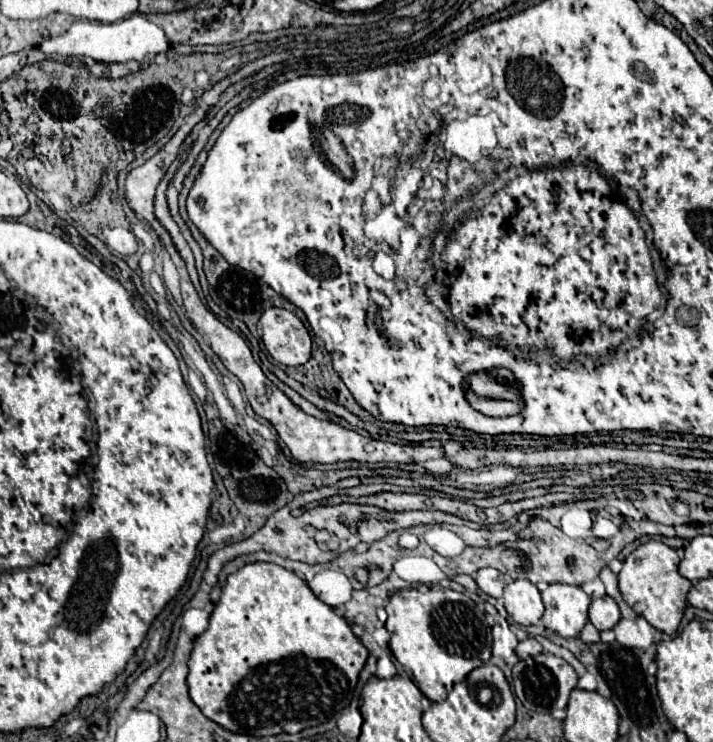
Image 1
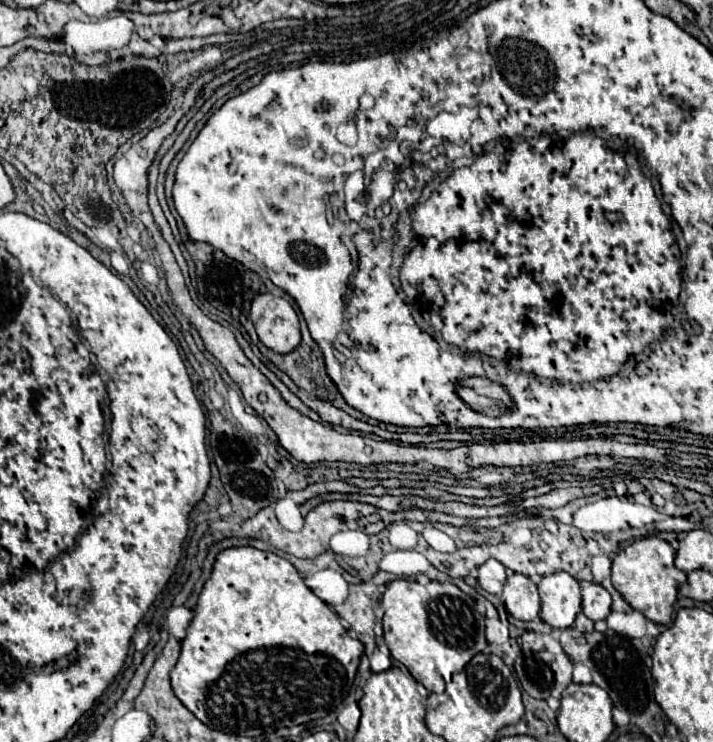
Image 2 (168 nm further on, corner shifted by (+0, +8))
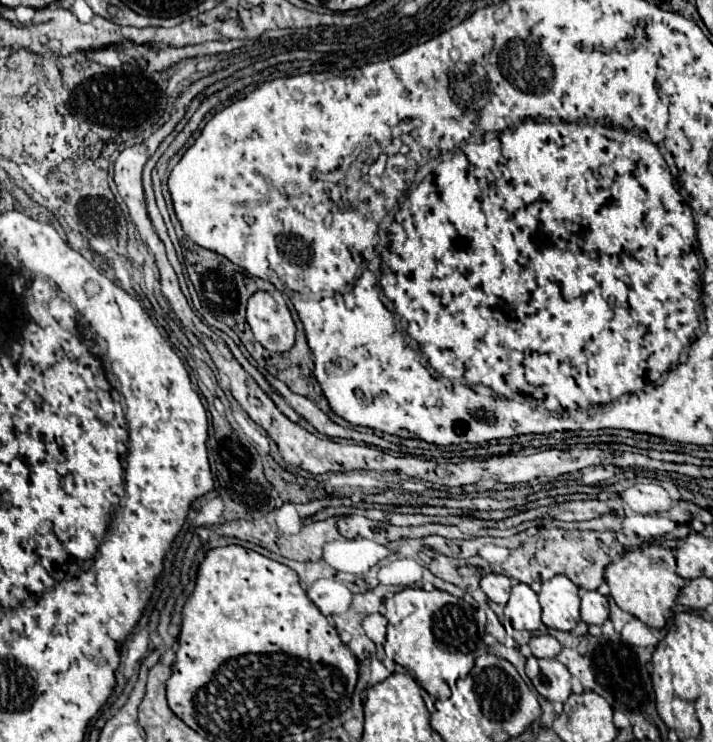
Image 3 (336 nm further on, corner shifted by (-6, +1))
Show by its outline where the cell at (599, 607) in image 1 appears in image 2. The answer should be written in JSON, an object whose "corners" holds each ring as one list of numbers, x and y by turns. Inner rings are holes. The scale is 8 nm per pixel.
{"corners":[[582,584,582,612,590,620,606,620,612,612,612,596,600,584]]}

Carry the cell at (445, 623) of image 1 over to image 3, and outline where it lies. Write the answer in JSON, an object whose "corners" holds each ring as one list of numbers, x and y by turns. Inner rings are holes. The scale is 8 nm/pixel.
{"corners":[[408,587,394,593,384,607,384,617,388,619,385,654,402,665,418,681,418,685,422,685,436,699,450,697,450,689,444,689,442,681,450,685,456,679,466,677,474,665,474,659,488,651,476,623,476,609,446,591]]}

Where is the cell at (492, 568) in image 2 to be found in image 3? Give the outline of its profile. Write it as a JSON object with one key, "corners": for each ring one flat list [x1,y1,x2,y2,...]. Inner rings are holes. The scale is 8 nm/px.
{"corners":[[490,573,486,577,480,579,480,587,486,593,486,597,498,605,506,605,510,589,512,589,512,581,506,575,498,575,498,573]]}

